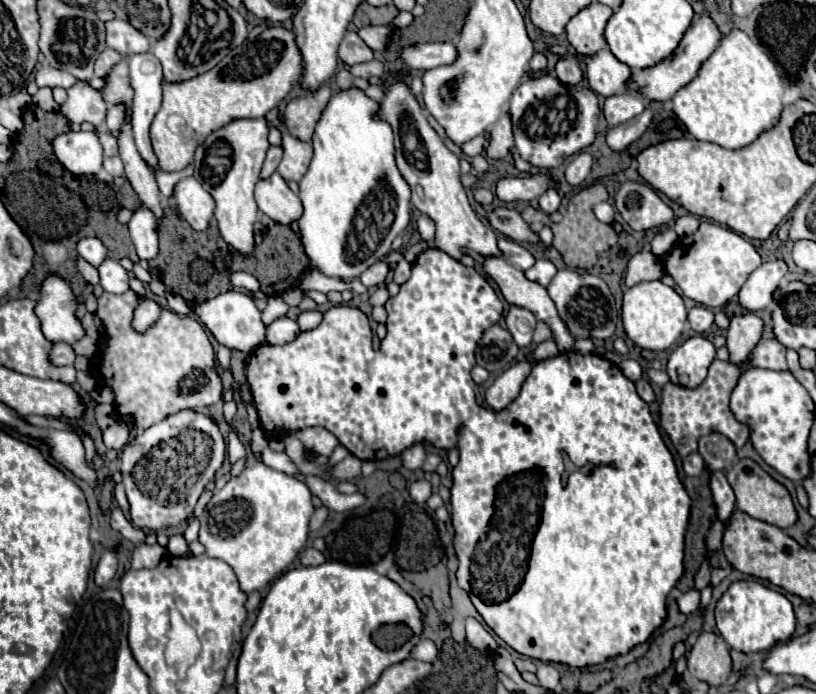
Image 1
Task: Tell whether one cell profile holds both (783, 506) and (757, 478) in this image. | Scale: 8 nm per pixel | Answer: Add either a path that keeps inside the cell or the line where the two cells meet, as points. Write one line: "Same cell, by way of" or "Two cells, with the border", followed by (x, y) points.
Same cell, by way of (761, 499)

